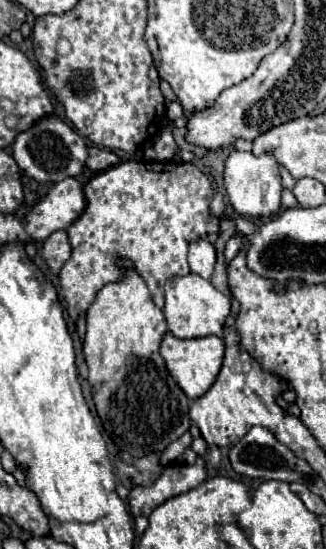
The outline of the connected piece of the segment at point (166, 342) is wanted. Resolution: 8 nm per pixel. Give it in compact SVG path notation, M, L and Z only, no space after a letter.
M167 331L161 341L161 357L165 359L165 365L171 373L171 377L177 381L177 385L183 389L183 393L191 401L201 397L213 385L213 381L221 369L223 351L225 351L223 339L217 335L207 335L207 337L199 337L199 339L179 339Z

